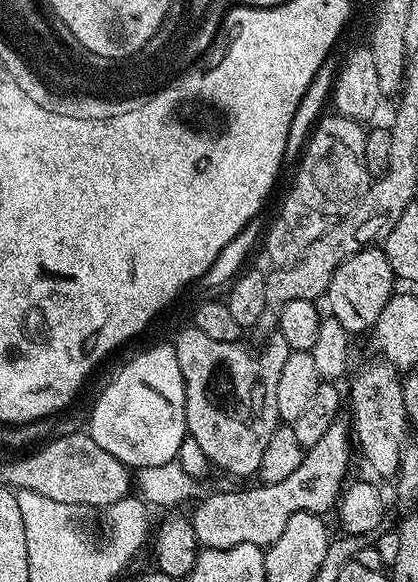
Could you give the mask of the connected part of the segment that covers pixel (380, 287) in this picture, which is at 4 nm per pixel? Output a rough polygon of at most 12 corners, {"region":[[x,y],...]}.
{"region":[[383,248],[345,259],[326,294],[349,335],[367,334],[393,292]]}

